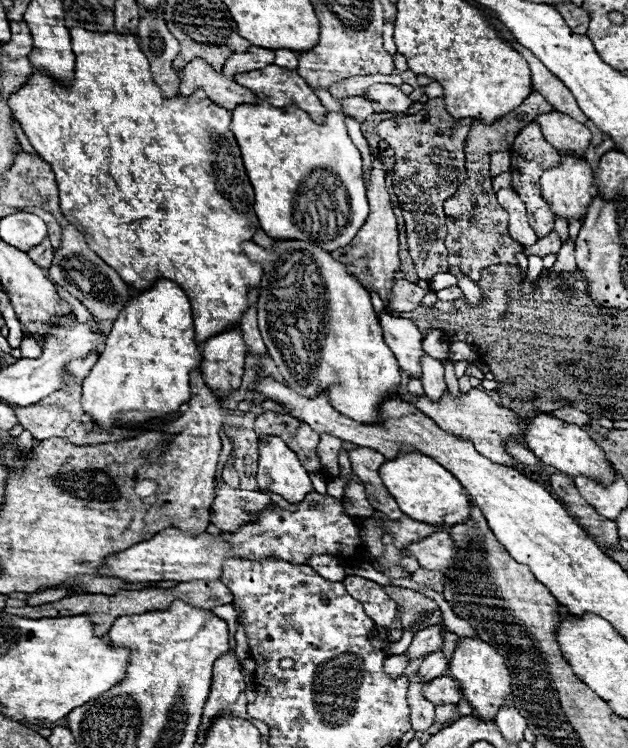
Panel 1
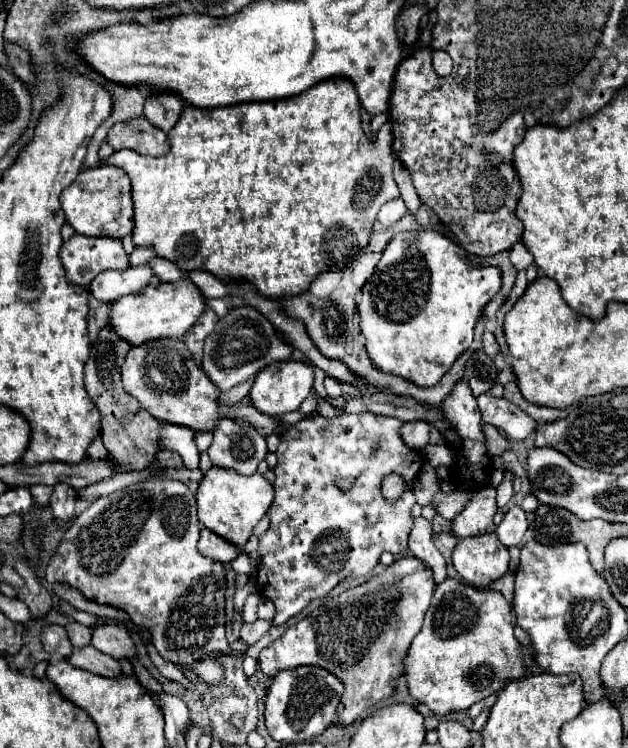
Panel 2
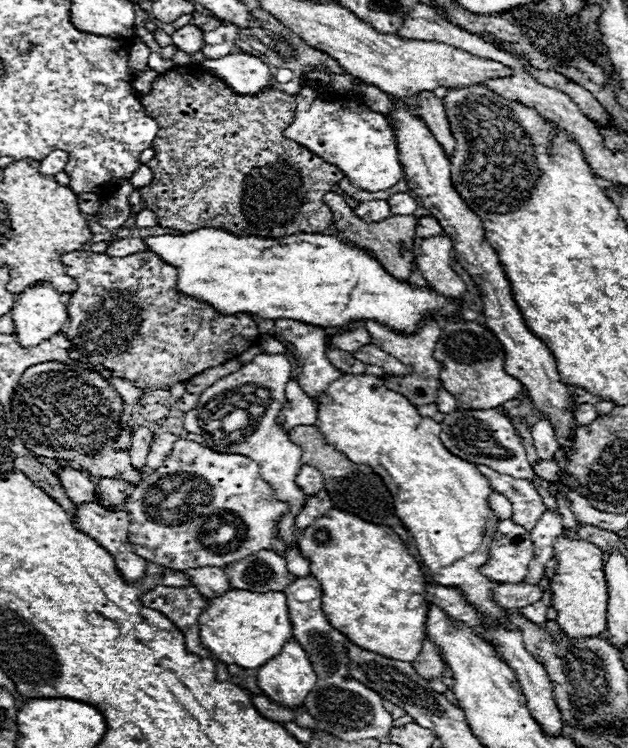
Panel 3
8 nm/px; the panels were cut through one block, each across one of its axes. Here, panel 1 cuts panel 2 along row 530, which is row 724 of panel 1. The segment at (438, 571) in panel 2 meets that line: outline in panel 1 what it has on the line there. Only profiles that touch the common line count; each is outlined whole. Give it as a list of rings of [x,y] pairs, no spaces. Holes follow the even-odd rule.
[[[414,676],[410,680],[410,688],[408,688],[410,724],[412,724],[412,730],[416,730],[416,732],[424,732],[434,724],[434,704],[424,700],[422,686],[424,684]]]

